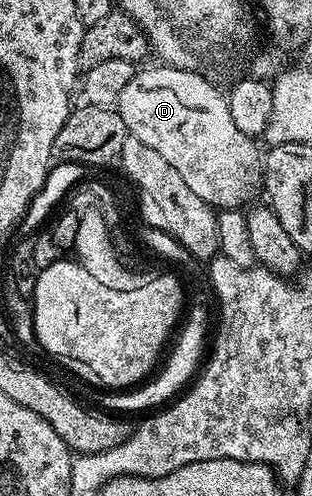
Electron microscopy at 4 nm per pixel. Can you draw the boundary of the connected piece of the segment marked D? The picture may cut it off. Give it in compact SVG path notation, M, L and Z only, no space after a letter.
M165 63L155 66L155 69L139 68L120 95L116 108L120 119L124 119L127 134L140 139L140 143L148 143L152 151L157 151L168 164L176 167L186 186L215 210L241 210L249 206L257 198L254 196L261 194L264 189L264 153L261 148L258 150L259 142L236 127L229 100L223 90L221 93L206 78L209 76Z

